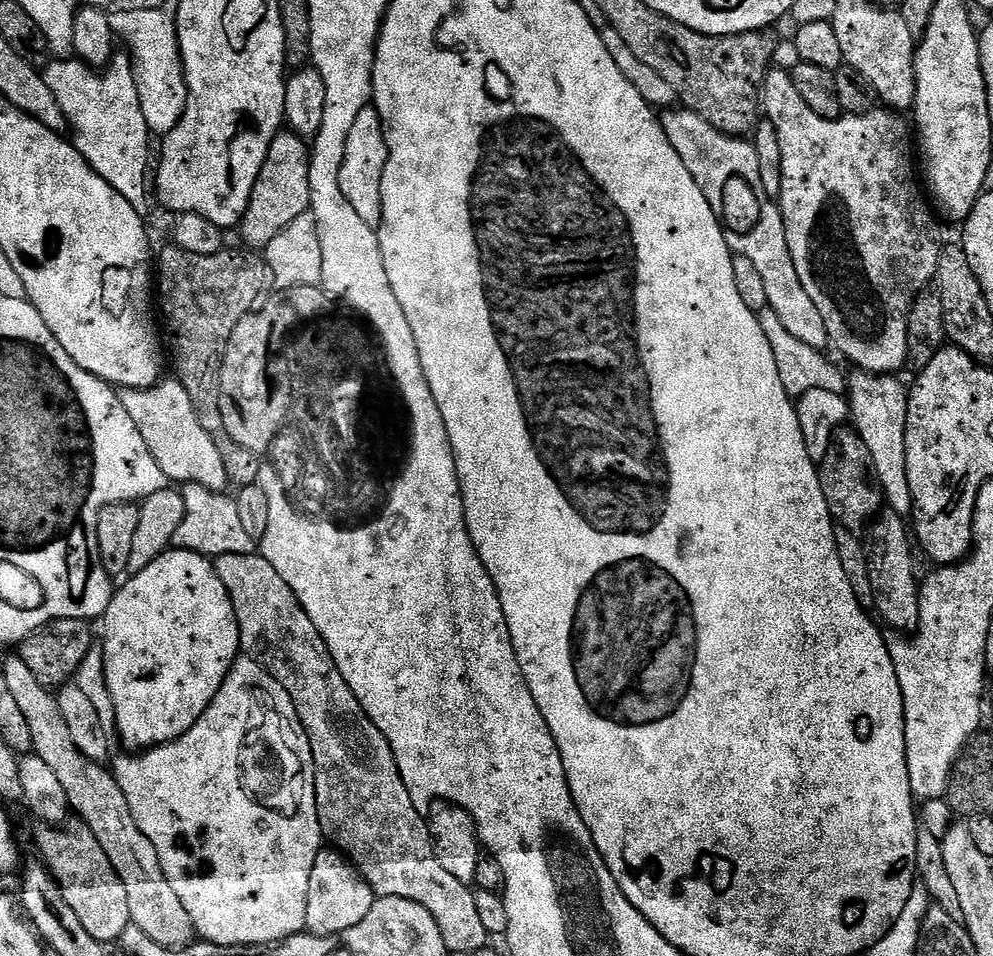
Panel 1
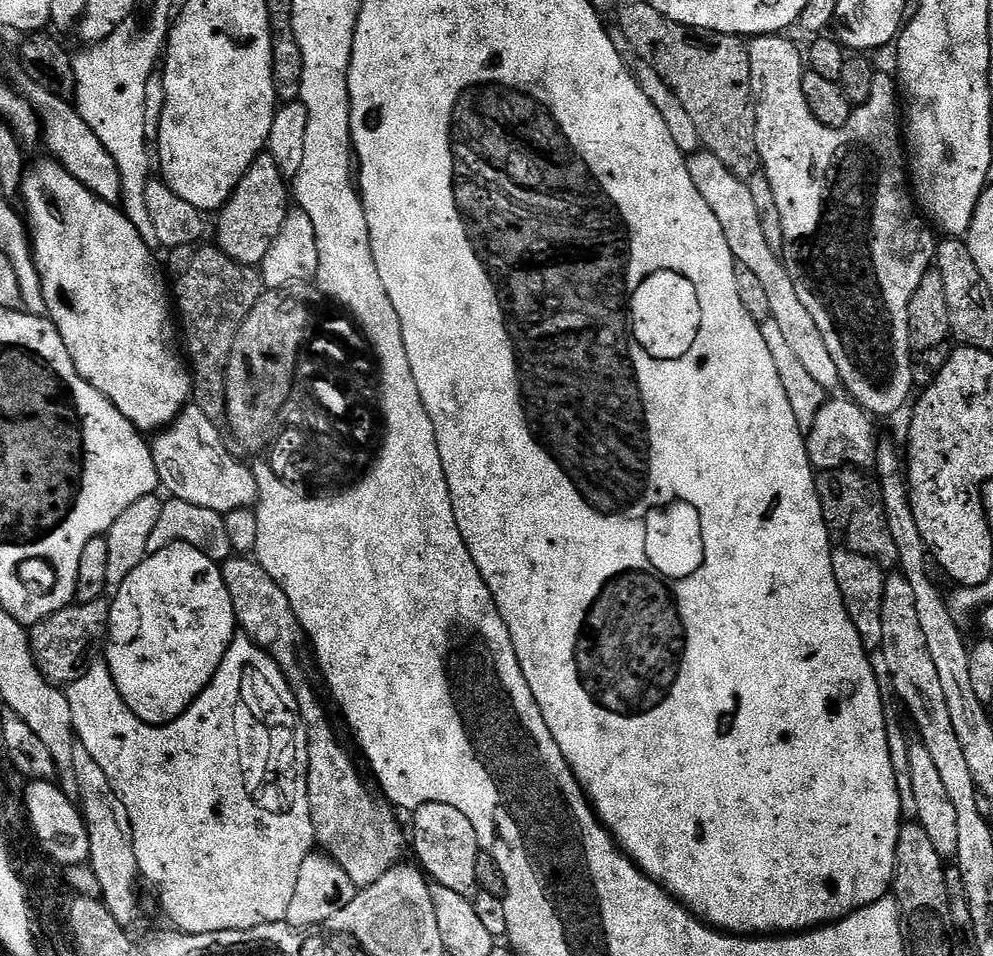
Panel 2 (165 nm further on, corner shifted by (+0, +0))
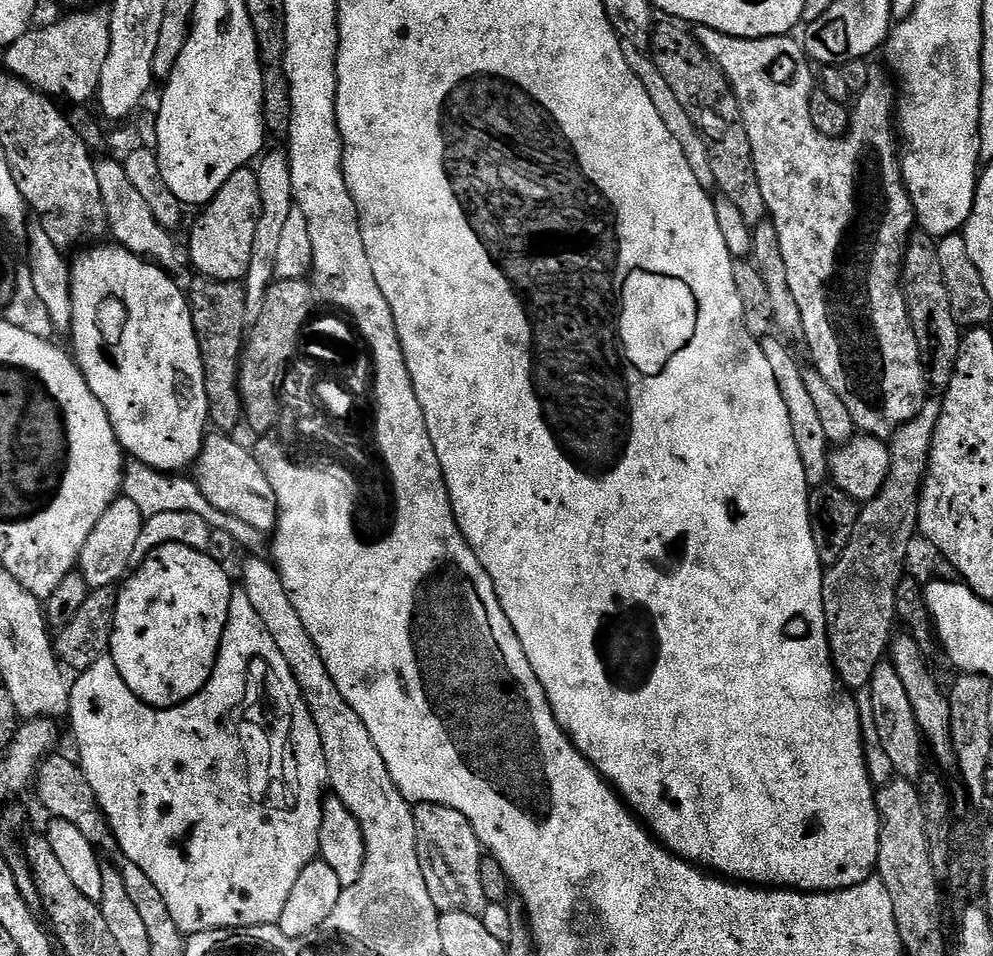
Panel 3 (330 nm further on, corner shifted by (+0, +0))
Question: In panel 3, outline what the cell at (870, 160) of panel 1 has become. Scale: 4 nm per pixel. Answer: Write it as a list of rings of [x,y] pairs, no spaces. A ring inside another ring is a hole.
[[[697,27],[694,35],[696,40],[706,50],[706,54],[722,70],[722,74],[730,82],[734,94],[738,98],[738,106],[744,115],[744,125],[750,138],[754,170],[758,174],[758,186],[762,186],[762,198],[768,207],[768,216],[778,230],[778,246],[782,246],[782,259],[786,262],[786,275],[790,281],[790,290],[794,299],[798,301],[798,310],[802,310],[802,326],[804,327],[803,343],[808,344],[808,352],[812,355],[814,370],[830,382],[834,394],[846,402],[846,410],[850,410],[850,418],[854,418],[857,429],[869,436],[890,438],[918,410],[926,399],[926,377],[924,368],[920,365],[920,351],[918,342],[914,338],[914,330],[910,326],[910,318],[906,310],[906,298],[902,287],[902,269],[904,267],[904,247],[908,245],[908,238],[914,231],[916,211],[912,208],[912,199],[908,197],[908,189],[904,186],[904,179],[900,176],[900,160],[898,159],[898,140],[894,135],[894,80],[889,69],[883,63],[873,63],[868,69],[866,90],[862,90],[855,97],[854,107],[850,112],[850,127],[839,140],[832,140],[810,122],[810,98],[814,91],[813,65],[808,59],[799,39],[792,40],[791,35],[767,36],[757,40],[738,38],[730,34],[722,34],[713,28]]]

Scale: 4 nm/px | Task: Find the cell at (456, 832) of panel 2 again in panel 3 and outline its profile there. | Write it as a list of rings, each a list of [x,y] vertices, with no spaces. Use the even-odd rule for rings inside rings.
[[[417,804],[414,811],[422,874],[437,912],[465,912],[479,916],[489,903],[486,894],[482,894],[482,849],[480,840],[474,834],[474,826],[470,826],[470,822],[458,810],[450,810],[450,806]]]

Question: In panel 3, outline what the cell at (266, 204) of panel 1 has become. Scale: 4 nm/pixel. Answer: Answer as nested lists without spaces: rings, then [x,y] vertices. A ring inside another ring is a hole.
[[[251,167],[239,168],[234,170],[234,174],[230,174],[230,178],[226,178],[226,186],[222,186],[222,190],[218,190],[218,194],[214,194],[214,198],[206,205],[203,205],[200,217],[192,224],[192,233],[188,236],[188,256],[192,259],[192,264],[197,268],[201,277],[209,280],[235,280],[243,281],[244,276],[248,272],[250,266],[250,252],[254,250],[254,236],[258,231],[258,218],[262,214],[262,194],[258,194],[258,178],[255,171]]]

